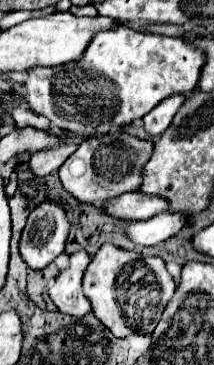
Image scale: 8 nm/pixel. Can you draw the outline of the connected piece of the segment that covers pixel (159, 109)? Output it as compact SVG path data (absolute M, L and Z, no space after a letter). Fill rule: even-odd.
M178 93L178 95L166 97L164 101L160 101L160 105L156 105L156 109L152 109L150 113L146 113L142 117L146 131L154 137L154 135L160 135L164 129L168 129L172 117L178 113L178 109L184 105L186 99L188 99L186 93Z

